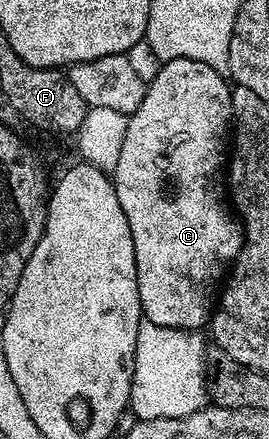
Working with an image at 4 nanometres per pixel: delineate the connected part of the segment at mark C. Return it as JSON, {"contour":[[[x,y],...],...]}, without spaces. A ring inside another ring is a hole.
{"contour":[[[185,58],[161,65],[158,76],[147,83],[142,104],[129,117],[118,168],[111,171],[110,177],[116,185],[118,204],[122,204],[122,212],[126,212],[126,224],[130,224],[130,236],[134,240],[140,312],[154,324],[179,330],[207,327],[214,313],[218,287],[240,254],[244,228],[222,185],[226,155],[230,150],[231,120],[229,79],[214,72],[210,64]]]}

